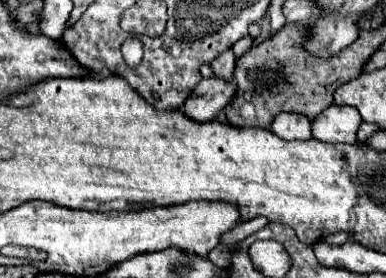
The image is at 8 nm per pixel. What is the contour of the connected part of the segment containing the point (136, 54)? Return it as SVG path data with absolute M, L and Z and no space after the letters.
M130 39L122 45L122 51L130 51L130 67L136 69L142 63L142 43L138 39Z

